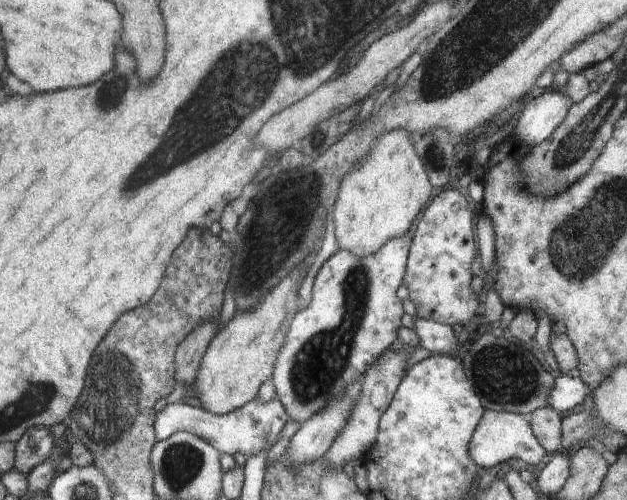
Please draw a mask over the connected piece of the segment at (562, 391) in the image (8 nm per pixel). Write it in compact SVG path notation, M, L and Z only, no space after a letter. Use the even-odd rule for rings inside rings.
M562 374L555 379L547 400L552 409L564 413L578 407L588 391L590 391L589 386L580 377L573 378Z

